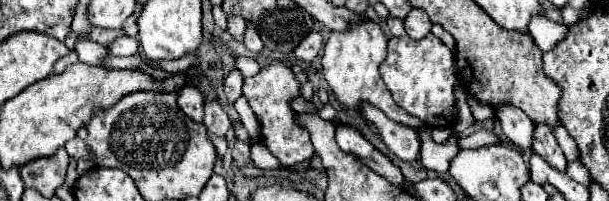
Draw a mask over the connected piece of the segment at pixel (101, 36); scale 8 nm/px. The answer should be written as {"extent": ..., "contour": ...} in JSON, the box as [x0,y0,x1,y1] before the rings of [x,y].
{"extent":[90,27,124,45],"contour":[[[92,27],[92,31],[90,31],[90,39],[100,45],[108,45],[110,41],[114,41],[120,35],[124,35],[124,33],[122,31],[106,31],[106,29],[98,29],[98,27]]]}

